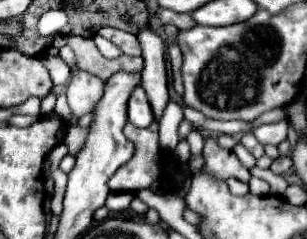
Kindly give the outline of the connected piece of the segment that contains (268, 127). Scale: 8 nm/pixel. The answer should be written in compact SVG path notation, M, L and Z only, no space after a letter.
M282 120L278 124L262 124L254 130L254 136L262 142L262 144L274 144L278 146L280 142L286 140L286 132L288 132L288 122Z

